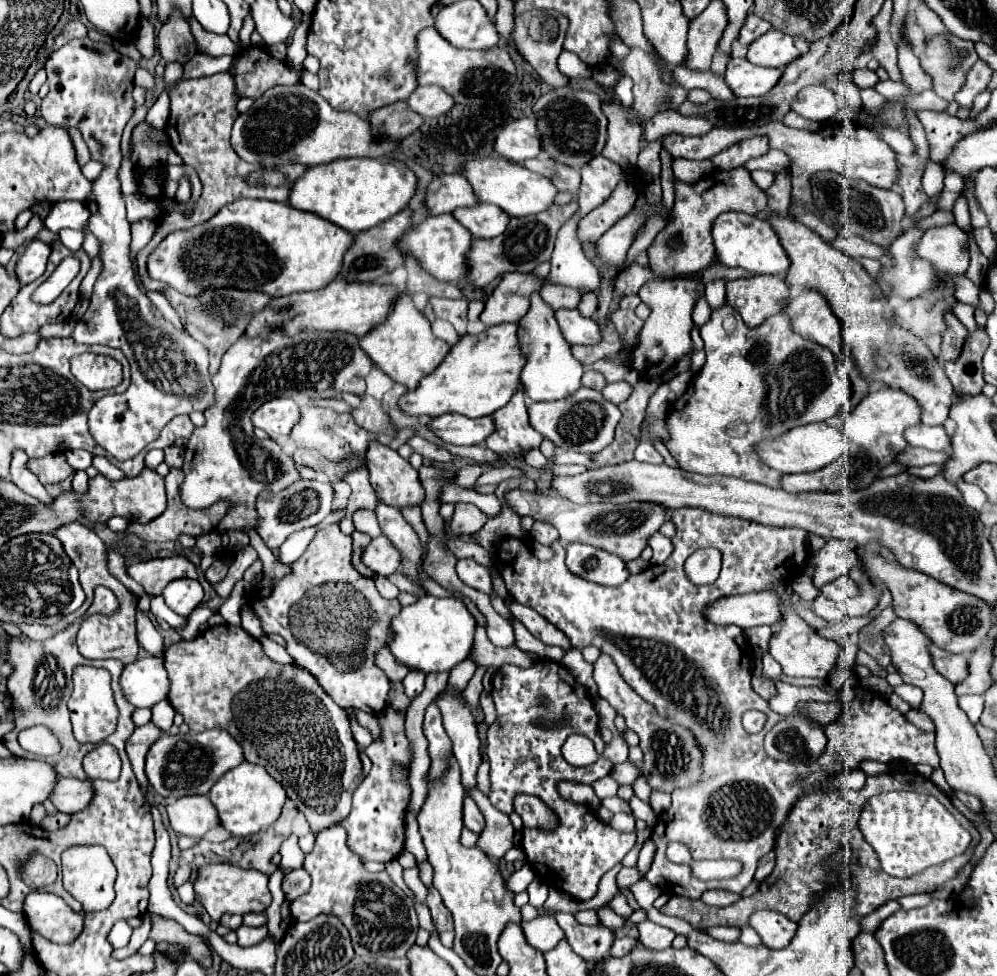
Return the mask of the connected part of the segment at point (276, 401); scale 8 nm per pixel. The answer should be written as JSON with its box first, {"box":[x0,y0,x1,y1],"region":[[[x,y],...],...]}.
{"box":[253,398,299,438],"region":[[[273,398],[265,402],[257,412],[253,412],[253,426],[261,428],[269,434],[269,438],[277,438],[289,434],[291,428],[299,420],[299,406],[291,398]]]}

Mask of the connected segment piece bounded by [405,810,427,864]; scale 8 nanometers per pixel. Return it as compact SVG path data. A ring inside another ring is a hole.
M407 810L407 816L405 816L405 850L411 852L417 858L417 864L427 860L425 858L425 846L421 842L421 834L419 834L415 816L409 810Z

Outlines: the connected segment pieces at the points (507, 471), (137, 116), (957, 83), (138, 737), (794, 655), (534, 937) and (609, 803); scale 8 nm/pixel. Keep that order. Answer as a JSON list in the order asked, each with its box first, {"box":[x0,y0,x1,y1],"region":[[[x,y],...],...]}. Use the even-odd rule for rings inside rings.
[{"box":[474,466,522,489],"region":[[[494,466],[488,469],[478,478],[474,489],[482,485],[499,484],[502,481],[520,477],[521,475],[522,471],[520,471],[519,469],[511,468],[508,466]]]},{"box":[121,104,148,157],"region":[[[143,104],[140,107],[138,107],[127,125],[125,126],[123,130],[123,135],[121,139],[121,153],[122,156],[125,157],[129,153],[129,142],[131,139],[131,133],[134,128],[139,122],[144,121],[146,115],[148,112],[148,108]]]},{"box":[921,36,977,100],"region":[[[935,36],[927,42],[927,50],[921,54],[921,66],[925,68],[927,74],[931,74],[933,78],[933,90],[937,96],[945,98],[945,100],[953,100],[953,94],[961,88],[963,80],[965,80],[965,74],[969,72],[969,68],[977,62],[977,52],[973,48],[973,42],[971,40],[961,40],[957,36],[949,36],[949,38],[941,38],[941,36]]]},{"box":[127,722,161,790],"region":[[[153,722],[145,724],[145,726],[139,726],[135,728],[135,732],[129,736],[127,740],[127,756],[131,760],[131,768],[141,784],[143,790],[147,790],[147,776],[143,772],[143,766],[145,766],[145,754],[147,750],[151,748],[151,744],[161,736],[159,728],[155,728]]]},{"box":[769,582,841,686],"region":[[[781,582],[781,584],[777,584],[773,590],[779,592],[781,602],[783,602],[783,608],[785,608],[785,616],[783,616],[783,620],[779,622],[777,634],[771,636],[771,640],[769,640],[769,652],[771,652],[771,656],[781,664],[781,668],[783,668],[781,680],[793,684],[793,686],[825,686],[825,684],[827,684],[827,678],[825,678],[825,676],[835,668],[837,656],[839,656],[841,648],[837,646],[837,642],[831,642],[831,640],[821,638],[811,626],[807,626],[807,624],[791,610],[791,606],[789,606],[789,596],[791,596],[793,590],[791,590],[789,584]],[[784,674],[787,674],[787,676],[809,676],[809,678],[789,678],[789,680],[787,680]]]},{"box":[521,918,565,952],"region":[[[535,918],[531,922],[521,924],[527,942],[539,950],[539,952],[549,952],[555,948],[555,944],[565,938],[563,928],[555,922],[555,918]]]},{"box":[601,796,631,812],"region":[[[613,796],[613,798],[605,798],[603,802],[601,802],[605,808],[609,808],[611,812],[631,812],[631,808],[629,808],[629,804],[625,804],[623,800],[619,800],[617,796]]]}]

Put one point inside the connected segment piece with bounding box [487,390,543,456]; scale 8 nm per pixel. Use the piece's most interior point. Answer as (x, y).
(514, 435)

